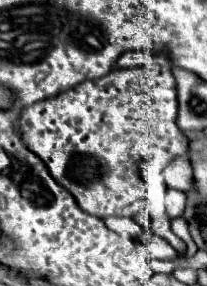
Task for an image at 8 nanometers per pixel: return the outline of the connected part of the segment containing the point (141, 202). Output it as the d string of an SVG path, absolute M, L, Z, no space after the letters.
M148 64L132 70L114 68L104 78L86 80L56 98L42 100L22 112L18 126L26 146L44 160L54 180L76 198L84 212L102 220L110 216L134 218L144 212L152 220L150 230L166 238L178 252L184 252L186 244L172 234L170 220L164 210L164 196L168 190L168 184L164 182L164 168L178 156L186 156L190 160L190 140L176 126L176 118L176 82L170 66Z

